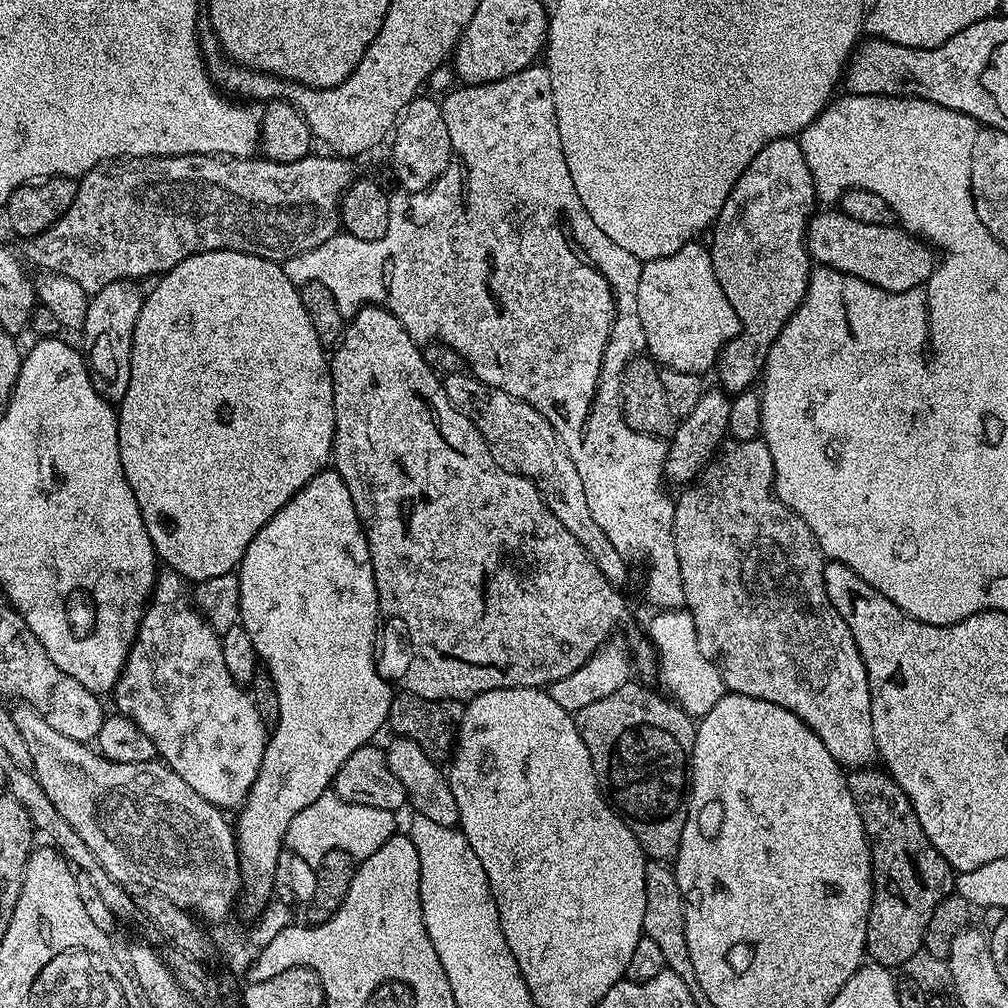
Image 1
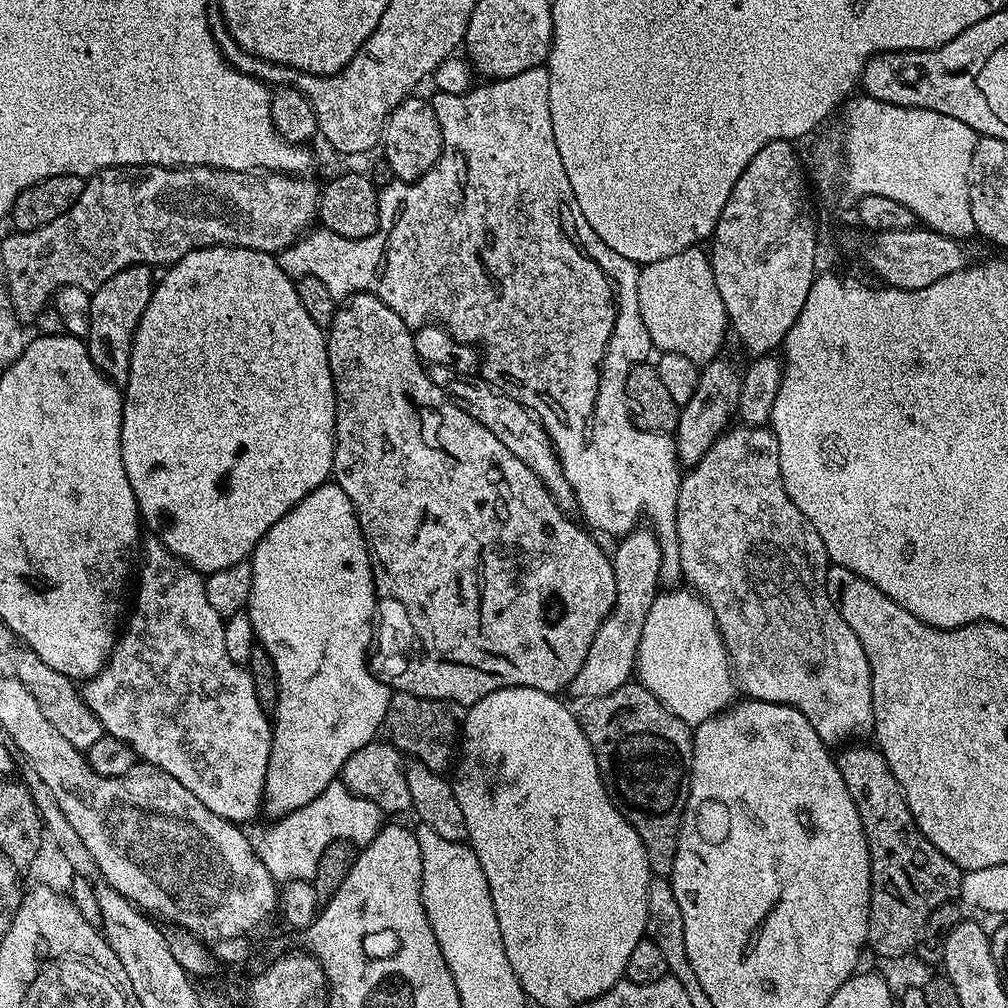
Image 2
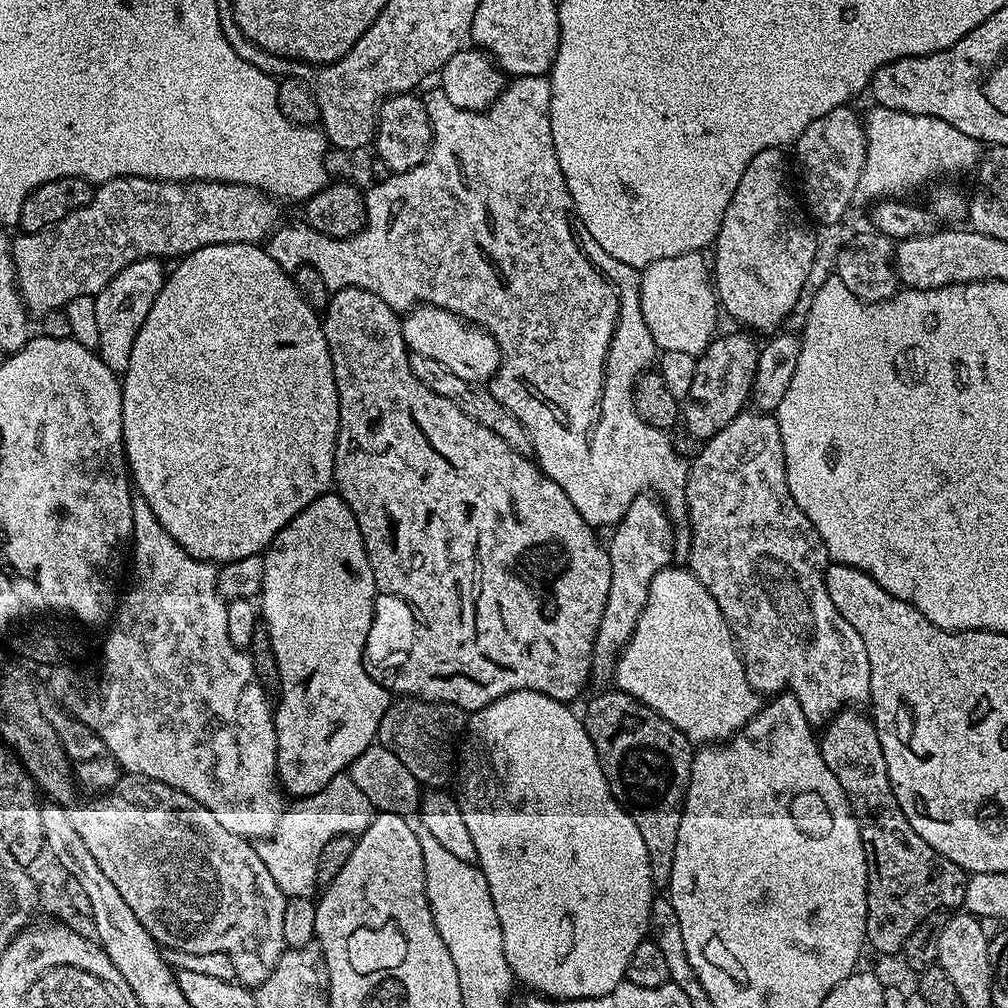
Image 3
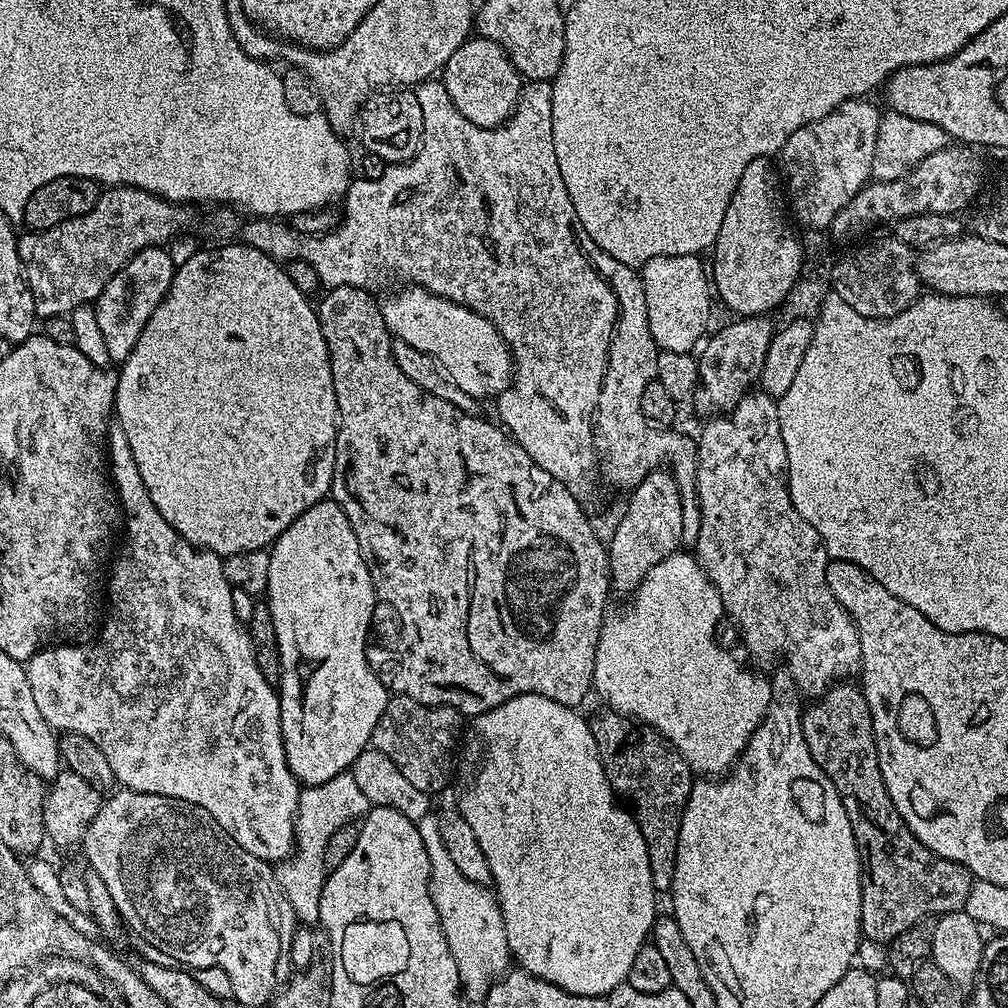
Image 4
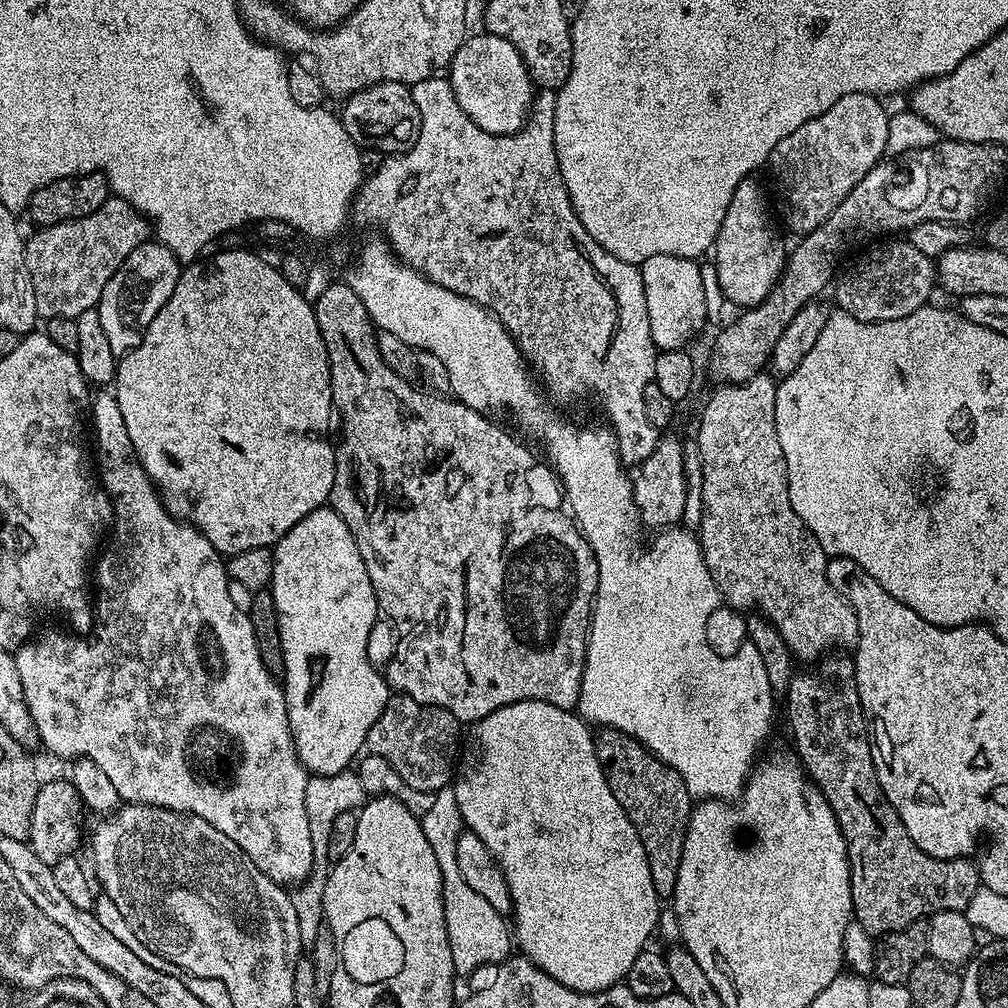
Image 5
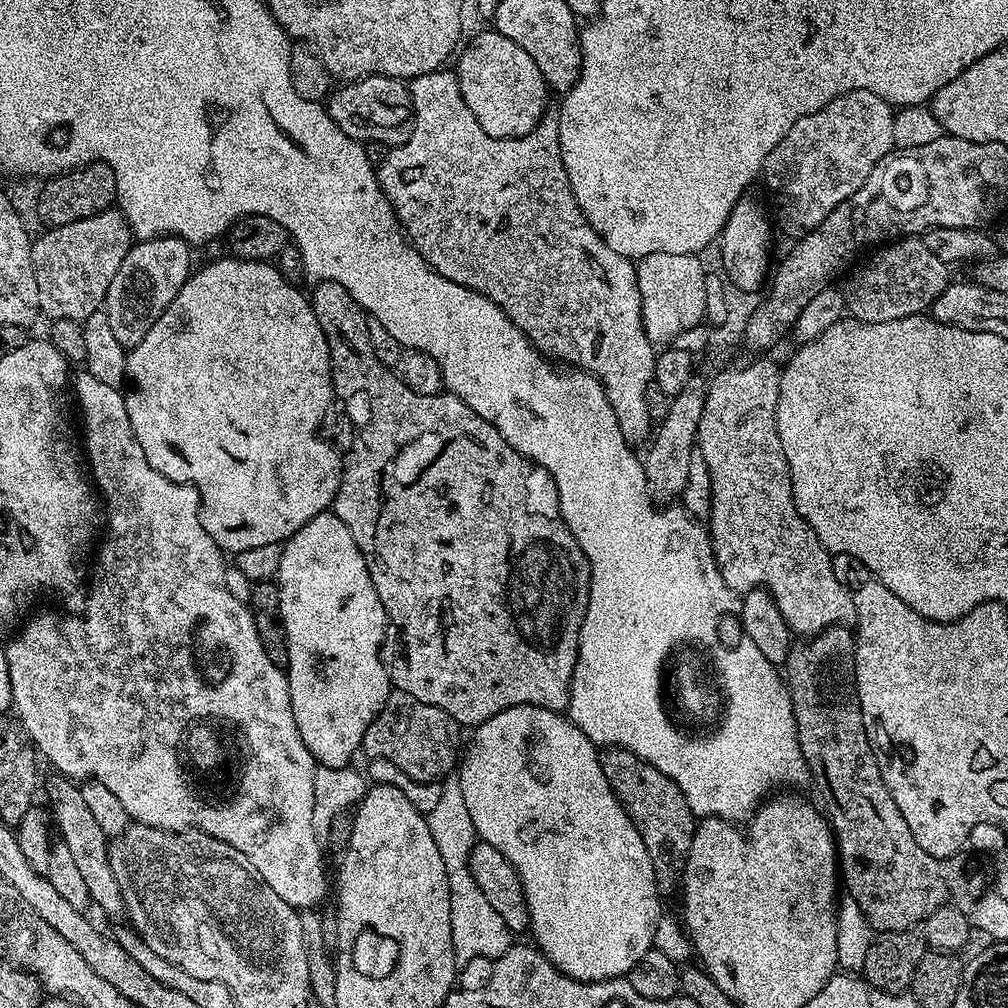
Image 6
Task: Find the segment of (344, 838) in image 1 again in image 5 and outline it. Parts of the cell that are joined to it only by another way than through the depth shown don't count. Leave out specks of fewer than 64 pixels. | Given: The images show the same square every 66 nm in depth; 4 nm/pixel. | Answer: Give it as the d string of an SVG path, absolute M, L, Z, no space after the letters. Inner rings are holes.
M352 770L329 776L312 776L304 793L306 794L306 818L310 822L310 838L314 842L314 858L317 863L312 865L312 872L291 893L291 897L295 913L298 914L301 942L305 949L311 950L317 937L318 926L325 921L324 887L328 881L329 869L323 868L323 863L320 862L327 861L327 839L330 838L330 828L334 818L338 818L343 812L351 813L353 810L363 808L366 803L366 793L362 782Z

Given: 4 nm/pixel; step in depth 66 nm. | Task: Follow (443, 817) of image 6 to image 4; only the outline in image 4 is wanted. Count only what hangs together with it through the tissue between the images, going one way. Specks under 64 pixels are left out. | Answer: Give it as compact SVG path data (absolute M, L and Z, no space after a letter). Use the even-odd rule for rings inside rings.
M429 814L418 821L422 846L426 846L426 854L430 858L430 890L434 898L434 906L442 922L442 934L446 934L446 942L450 946L450 954L454 954L454 966L458 966L458 978L463 995L467 999L469 996L472 1000L483 1001L488 991L492 989L492 985L510 968L506 926L502 922L500 906L496 903L493 889L478 882L470 882L470 878L458 874L458 866L450 862L450 853L446 850L446 842L442 840L440 833L440 820L434 816Z

